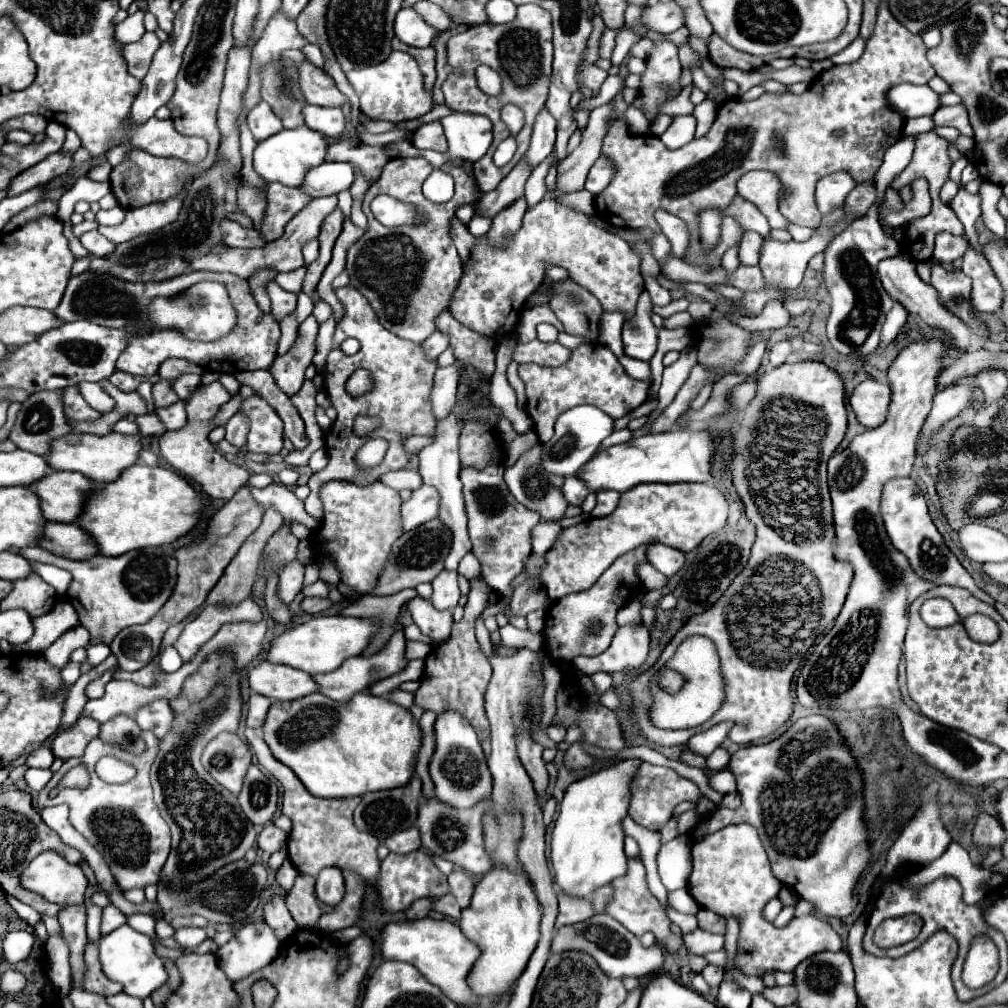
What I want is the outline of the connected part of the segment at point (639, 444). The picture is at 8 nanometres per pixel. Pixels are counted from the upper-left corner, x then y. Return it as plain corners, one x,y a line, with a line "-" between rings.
684,429
672,433
644,435
628,443
608,447
592,457
578,473
590,491
614,489
624,493
640,483
682,483
682,481
710,481
710,463
714,455
712,433
704,429

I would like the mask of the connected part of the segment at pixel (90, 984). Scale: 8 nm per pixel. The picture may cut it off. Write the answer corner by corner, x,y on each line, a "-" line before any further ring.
88,945
86,949
86,967
88,967
88,975
84,981
84,989
88,993
100,993
100,995
116,995
120,993
120,985
116,985
114,981
108,981
108,977
104,977
102,967
100,967
100,959
98,959
98,945

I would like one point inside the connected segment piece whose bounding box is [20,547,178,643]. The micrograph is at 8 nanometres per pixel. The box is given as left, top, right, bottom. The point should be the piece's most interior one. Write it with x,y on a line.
109,593

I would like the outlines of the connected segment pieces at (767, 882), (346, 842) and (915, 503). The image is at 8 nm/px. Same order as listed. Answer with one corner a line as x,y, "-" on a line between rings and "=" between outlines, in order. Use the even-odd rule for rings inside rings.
728,825
720,831
714,833
714,837
704,837
702,841
694,843
692,847
692,875
688,879
688,893
696,899
696,903
702,909
714,911
716,915
722,917
736,917
740,921
740,941
738,941
738,953
736,953
736,963
746,975
756,975
762,977
768,969
776,971
792,971
802,959
820,953
820,951
842,951
842,939
840,935
822,919
816,915
804,915
804,917
794,917
786,927
778,929
770,921
762,917
764,905
774,899
780,891
780,881
774,877
766,851
760,843
760,837
752,825
=
246,729
246,739
248,739
248,745
252,747
252,753
256,755
258,763
268,773
272,773
284,787
282,813
292,819
292,831
288,837
288,855
290,855
290,861
294,863
294,867
300,873
306,873
312,877
318,877
320,869
324,869
324,867
352,869
366,881
374,883
376,875
378,875
378,867
380,867
380,861
376,857
378,839
372,837
372,833
364,833
364,831
356,829
356,825
352,821
352,813
362,797
348,797
348,801
314,797
298,781
298,777
294,775
292,769
288,769
286,765
282,765
280,761
276,761
272,757
272,753
270,753
268,745
264,743
258,729
=
892,479
886,483
884,491
882,491
882,505
880,505
880,513
884,519
884,527
886,533
892,541
892,545
896,549
900,549
900,553
904,553
908,557
908,563
912,565
914,573
920,573
920,577
924,577
926,581
932,581
936,587
938,585
956,585
956,587
964,587
968,589
976,599
994,605
996,601
984,593
982,589
976,587
974,579
968,575
968,571
960,565
960,561
950,553
950,549
944,545
942,535
938,533
938,529
934,527
930,515
928,515
928,505
922,497
922,491
918,489
918,485
908,479

